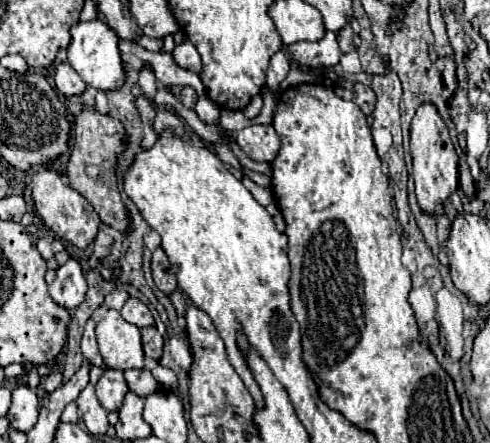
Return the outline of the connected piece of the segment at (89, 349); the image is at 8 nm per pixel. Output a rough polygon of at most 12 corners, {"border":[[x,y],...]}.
{"border":[[95,321],[83,331],[83,355],[97,367],[105,367],[97,349]]}

